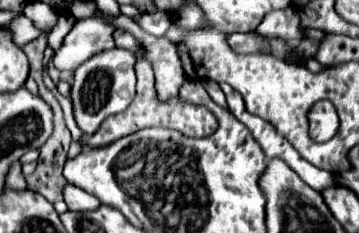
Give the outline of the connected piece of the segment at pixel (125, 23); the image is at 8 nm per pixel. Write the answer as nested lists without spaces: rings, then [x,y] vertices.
[[[117,16],[113,18],[113,26],[131,30],[131,34],[137,38],[143,49],[143,58],[151,62],[155,72],[155,92],[161,102],[167,102],[177,96],[179,88],[185,82],[185,72],[181,68],[179,54],[175,46],[165,37],[155,37],[145,34],[131,18]]]

